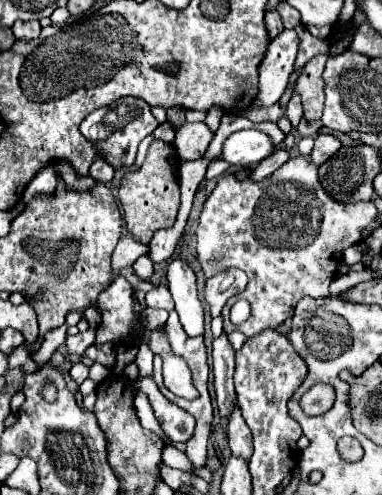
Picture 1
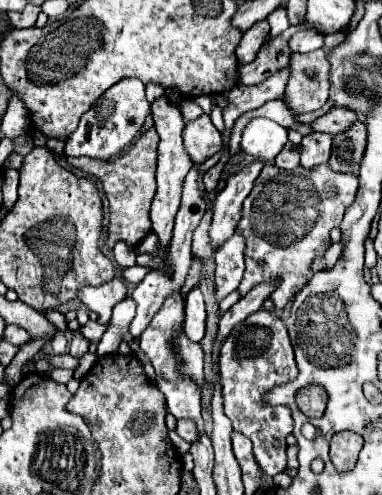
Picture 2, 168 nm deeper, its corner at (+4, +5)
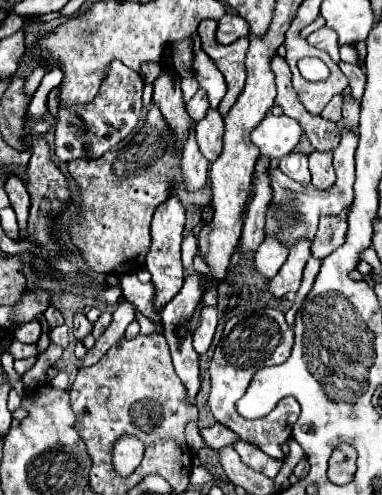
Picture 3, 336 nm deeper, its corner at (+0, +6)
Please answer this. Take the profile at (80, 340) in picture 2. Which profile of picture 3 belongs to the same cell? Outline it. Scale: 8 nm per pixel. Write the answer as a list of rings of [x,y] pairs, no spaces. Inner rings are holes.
[[[78,312],[78,314],[74,316],[74,338],[76,338],[78,342],[84,342],[84,338],[90,336],[90,332],[92,332],[92,324],[86,320],[84,312]]]

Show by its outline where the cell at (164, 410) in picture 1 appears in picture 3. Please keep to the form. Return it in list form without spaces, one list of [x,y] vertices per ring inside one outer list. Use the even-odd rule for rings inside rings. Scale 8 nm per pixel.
[[[214,424],[212,428],[202,428],[200,436],[206,442],[206,446],[214,448],[214,450],[224,448],[224,446],[232,446],[238,440],[238,436],[230,428],[224,428],[222,424]]]

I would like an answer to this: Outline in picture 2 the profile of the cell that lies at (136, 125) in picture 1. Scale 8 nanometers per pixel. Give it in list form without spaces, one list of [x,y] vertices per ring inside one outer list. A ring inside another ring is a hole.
[[[124,77],[118,83],[114,83],[110,89],[106,89],[100,95],[100,99],[96,99],[96,103],[90,107],[90,111],[82,115],[78,129],[68,135],[68,141],[64,145],[64,155],[94,157],[94,159],[110,159],[114,155],[120,155],[122,149],[128,147],[132,139],[138,135],[148,113],[150,113],[150,103],[146,101],[144,95],[144,83],[140,83],[134,77]]]

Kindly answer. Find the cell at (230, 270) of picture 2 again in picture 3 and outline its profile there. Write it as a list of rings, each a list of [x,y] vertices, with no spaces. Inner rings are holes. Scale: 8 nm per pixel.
[[[260,156],[256,162],[256,174],[254,174],[254,184],[256,184],[256,194],[248,206],[246,218],[244,218],[244,228],[240,236],[240,250],[242,254],[254,254],[258,246],[264,242],[264,214],[266,206],[272,200],[272,188],[270,188],[270,178],[268,178],[268,156]]]

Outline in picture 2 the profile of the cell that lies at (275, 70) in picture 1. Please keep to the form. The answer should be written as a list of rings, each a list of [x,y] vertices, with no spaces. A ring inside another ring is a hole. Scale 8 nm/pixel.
[[[306,29],[306,31],[298,31],[292,39],[290,39],[290,49],[296,53],[310,53],[316,49],[322,49],[324,45],[324,35],[318,33],[316,29]]]

